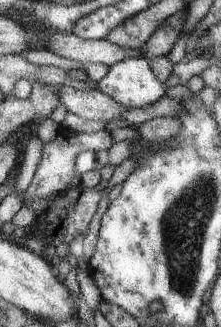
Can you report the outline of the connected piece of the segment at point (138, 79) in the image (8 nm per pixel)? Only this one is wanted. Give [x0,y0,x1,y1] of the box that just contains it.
[96,57,166,109]

